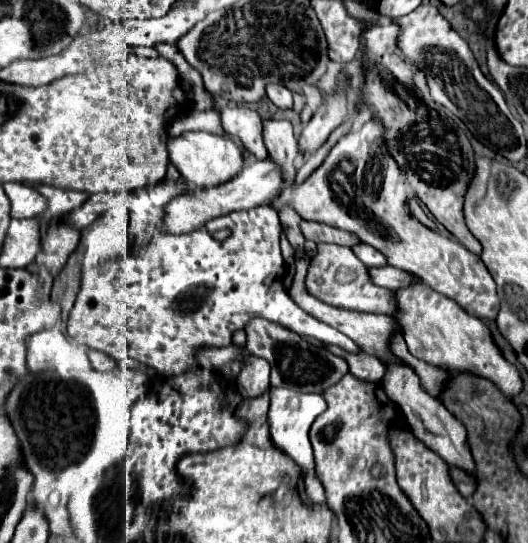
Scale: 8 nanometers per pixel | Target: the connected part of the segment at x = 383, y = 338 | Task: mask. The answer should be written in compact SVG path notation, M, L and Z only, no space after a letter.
M302 259L302 261L296 261L296 275L294 275L294 283L290 287L290 297L294 299L294 303L298 303L298 307L302 307L306 313L310 313L312 317L324 321L326 325L338 329L340 333L348 335L350 339L354 339L354 343L370 353L370 355L376 355L378 359L390 359L390 361L398 361L390 349L388 349L388 343L390 343L390 335L392 331L398 331L398 325L396 321L392 319L390 315L372 315L372 313L358 313L358 311L348 311L348 309L338 309L338 307L332 307L332 305L326 305L322 301L318 301L316 297L312 297L306 289L304 289L304 277L306 277L306 269L308 269L308 263L310 259Z

